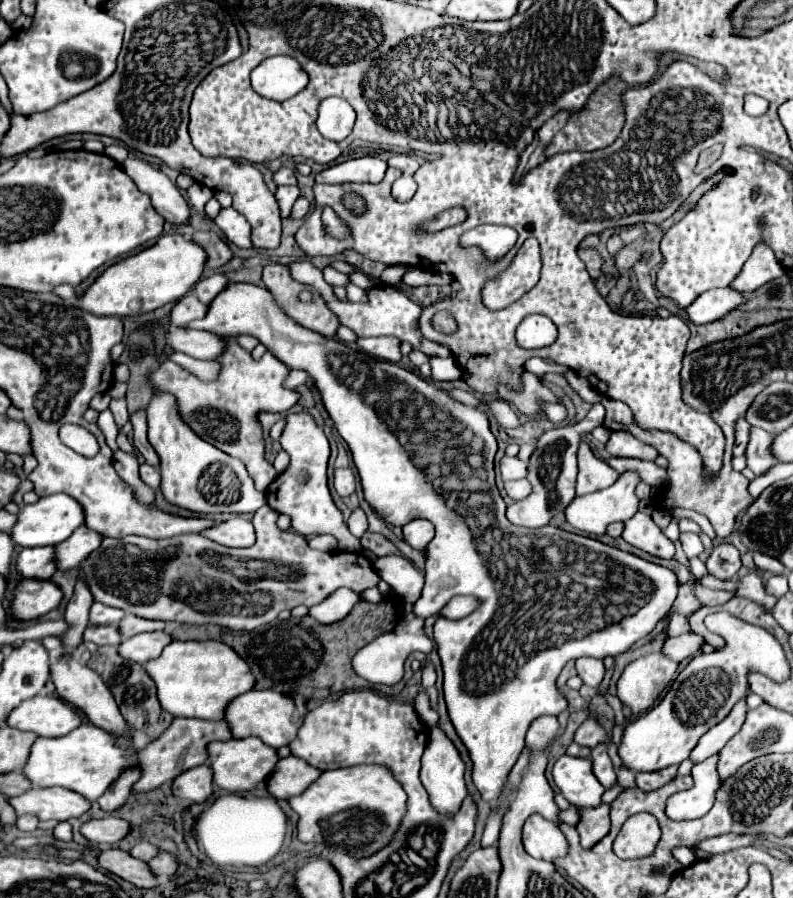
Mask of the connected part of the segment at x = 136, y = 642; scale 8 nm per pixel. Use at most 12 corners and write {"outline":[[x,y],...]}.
{"outline":[[167,632],[137,634],[119,654],[145,664],[173,638]]}

